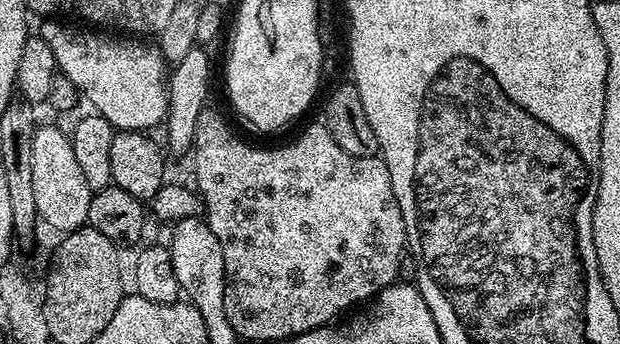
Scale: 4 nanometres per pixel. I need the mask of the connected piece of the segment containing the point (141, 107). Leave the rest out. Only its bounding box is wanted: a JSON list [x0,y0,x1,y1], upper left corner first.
[40,22,168,132]

